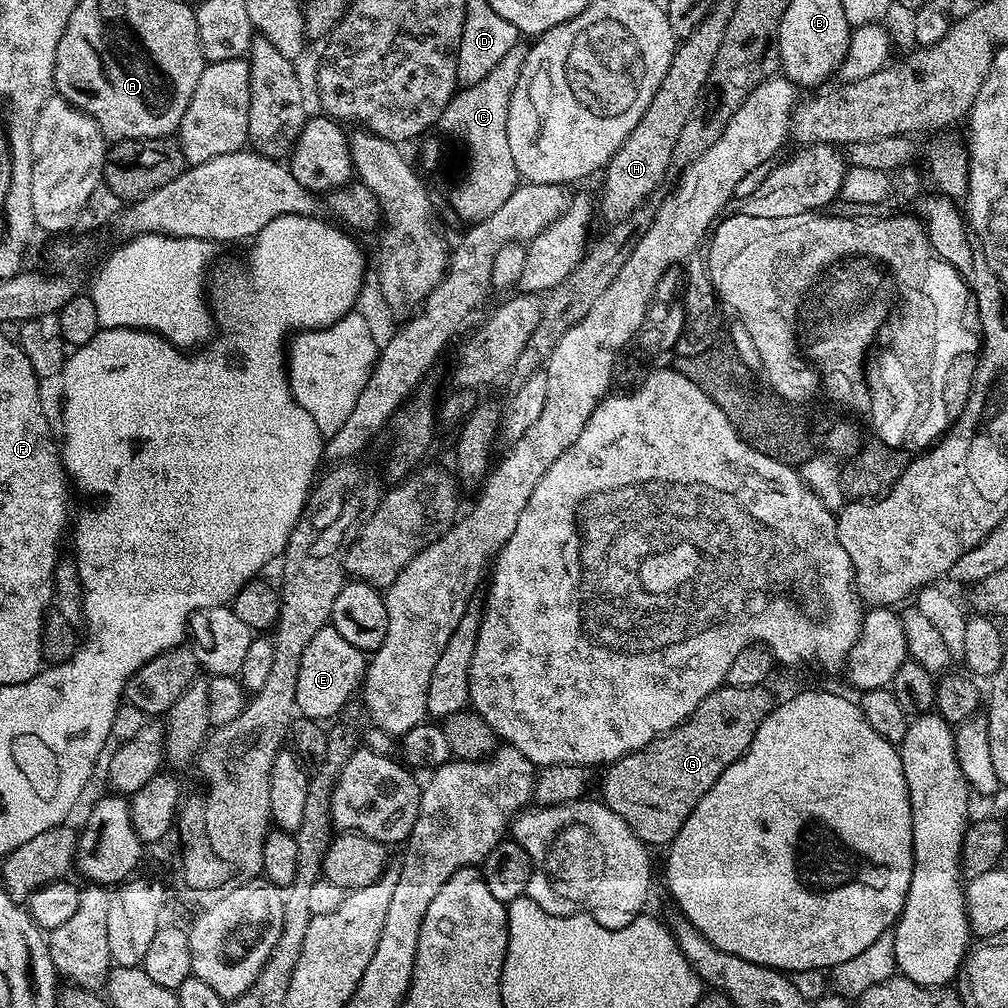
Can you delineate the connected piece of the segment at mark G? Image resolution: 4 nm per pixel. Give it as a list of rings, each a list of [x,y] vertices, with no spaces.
[[[722,686],[718,690],[714,690],[706,698],[702,698],[702,702],[698,702],[698,706],[692,711],[688,719],[682,721],[681,724],[674,730],[670,730],[664,736],[659,736],[654,742],[650,742],[642,750],[631,752],[629,756],[624,756],[620,760],[614,760],[611,764],[603,769],[604,777],[600,780],[600,792],[602,803],[610,810],[614,810],[614,814],[618,814],[618,818],[622,818],[626,822],[626,826],[630,826],[630,830],[634,830],[634,834],[642,841],[642,843],[655,846],[667,846],[672,843],[672,839],[678,834],[678,830],[682,830],[682,826],[686,822],[686,818],[690,818],[690,814],[694,810],[694,806],[705,796],[710,790],[710,786],[714,786],[714,782],[718,782],[718,778],[722,778],[722,774],[734,762],[738,762],[738,758],[744,756],[744,752],[750,746],[750,742],[754,738],[754,734],[758,730],[758,726],[762,726],[762,722],[769,716],[774,707],[774,699],[767,692],[767,687],[761,686],[759,688],[730,688]]]

